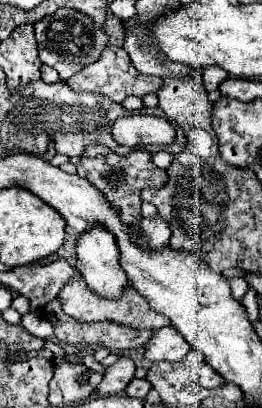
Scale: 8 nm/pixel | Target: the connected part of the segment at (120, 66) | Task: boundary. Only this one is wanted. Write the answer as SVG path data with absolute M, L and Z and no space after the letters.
M108 45L102 53L102 57L98 61L94 61L92 65L84 67L80 73L76 73L74 77L68 79L68 85L76 91L76 93L100 93L106 95L108 99L112 99L114 103L122 103L128 95L136 95L136 97L144 97L148 93L158 93L162 87L162 79L160 77L150 77L150 75L140 75L128 53L122 47L112 47Z

